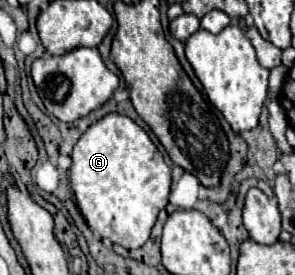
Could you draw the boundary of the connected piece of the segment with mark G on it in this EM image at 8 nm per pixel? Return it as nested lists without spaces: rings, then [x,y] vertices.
[[[107,114],[99,122],[91,124],[89,130],[79,138],[79,142],[71,152],[71,160],[73,160],[69,168],[71,188],[77,196],[81,214],[85,216],[93,234],[109,238],[113,244],[119,244],[123,248],[141,248],[151,236],[151,228],[157,220],[159,210],[163,210],[169,202],[171,168],[165,164],[157,144],[131,118],[119,114]]]

